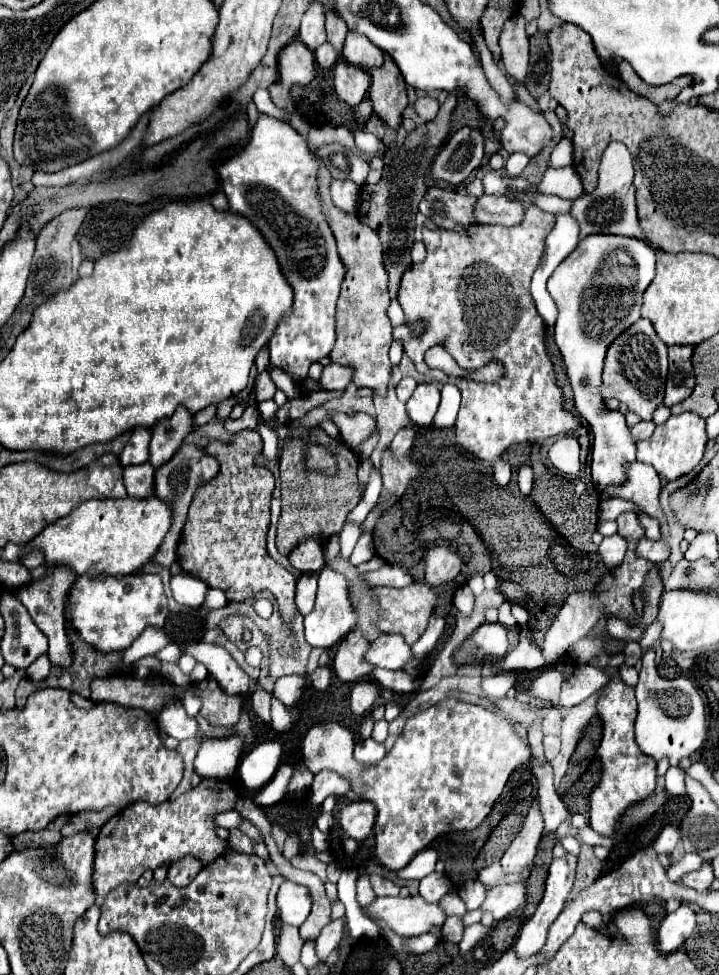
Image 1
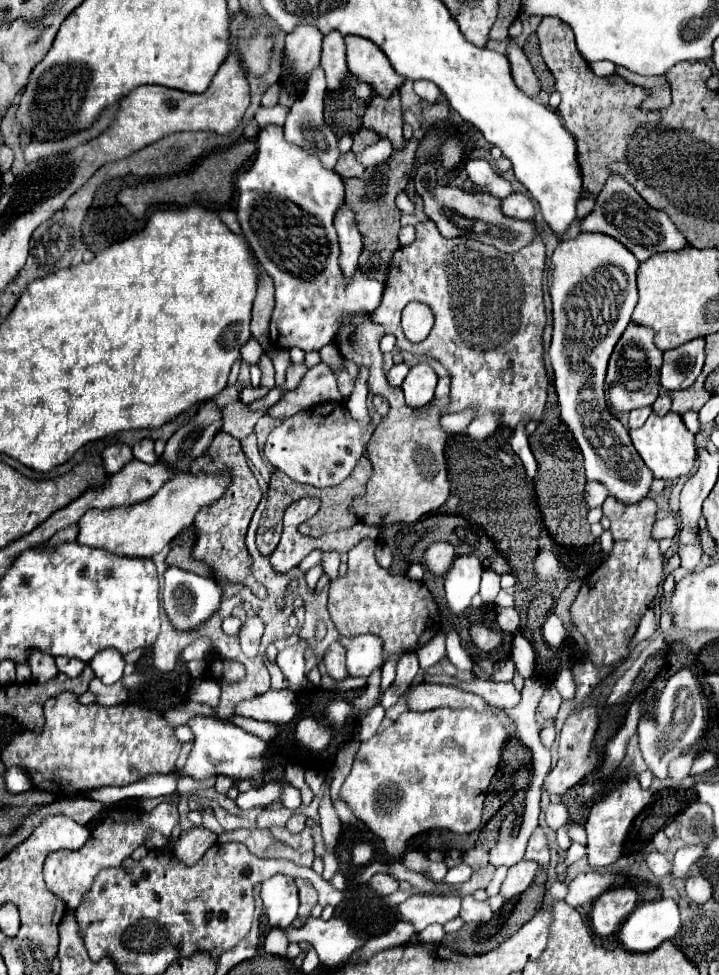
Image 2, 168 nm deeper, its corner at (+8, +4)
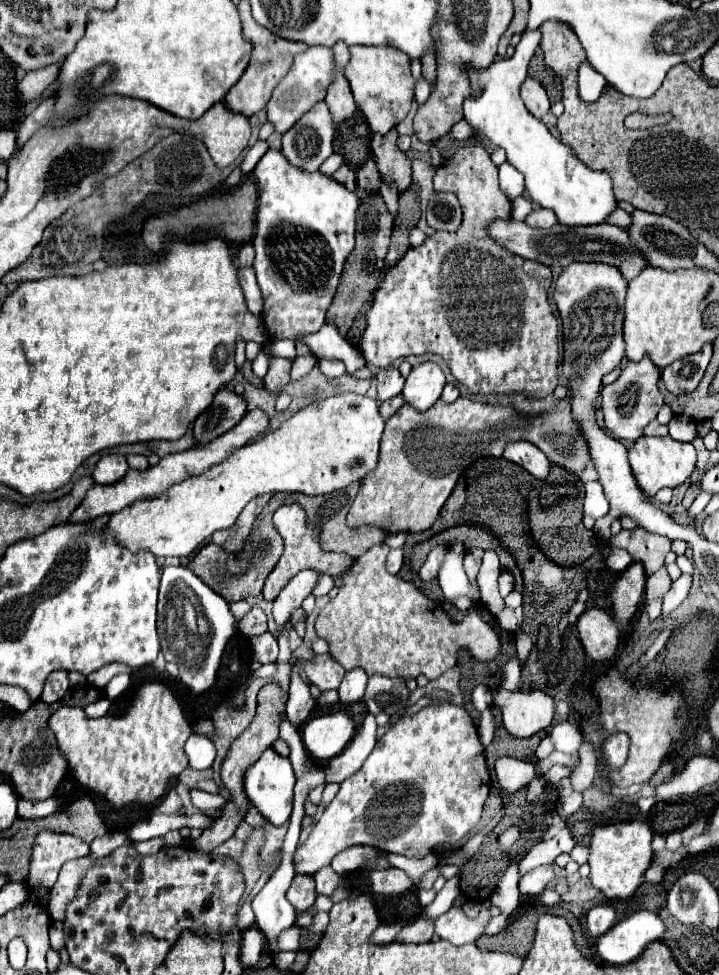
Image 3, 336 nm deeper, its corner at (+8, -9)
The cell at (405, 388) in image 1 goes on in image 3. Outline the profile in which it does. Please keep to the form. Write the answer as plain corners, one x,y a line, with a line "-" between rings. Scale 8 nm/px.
396,367
390,369
382,369
378,375
378,401
388,401
396,395
402,393
404,387
404,377
398,373

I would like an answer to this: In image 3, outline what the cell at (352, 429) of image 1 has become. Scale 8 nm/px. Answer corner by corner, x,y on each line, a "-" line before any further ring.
306,355
306,357
298,357
292,363
292,371
290,371
290,379
292,381
300,381
304,375
308,375
308,371
314,367
316,357
314,355

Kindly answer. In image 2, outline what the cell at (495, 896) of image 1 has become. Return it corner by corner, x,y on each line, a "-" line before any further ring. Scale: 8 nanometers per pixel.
520,860
512,868
508,868
508,876
500,890
506,896
506,900
520,896
532,884
536,870
538,870
538,862
532,862
532,860

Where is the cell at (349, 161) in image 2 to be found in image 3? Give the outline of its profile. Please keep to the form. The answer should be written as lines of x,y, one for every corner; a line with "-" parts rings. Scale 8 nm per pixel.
342,165
342,167
332,175
332,179
336,179
338,183
342,183
342,185
344,185
346,189
350,189
350,191
356,189
356,175
354,175
352,167
348,167
348,165

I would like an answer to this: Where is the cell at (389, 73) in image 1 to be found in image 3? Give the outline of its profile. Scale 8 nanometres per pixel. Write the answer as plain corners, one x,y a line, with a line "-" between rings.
390,129
386,135
374,133
372,135
372,153
382,177
394,181
400,191
404,191
412,183
410,173
410,159
404,151
396,147
398,131

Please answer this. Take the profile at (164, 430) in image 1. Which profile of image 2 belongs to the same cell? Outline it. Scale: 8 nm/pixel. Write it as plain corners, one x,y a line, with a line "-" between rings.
148,438
136,442
136,444
132,446
132,454
134,454
136,460
142,460
142,462
146,462
146,464
154,464
154,462
158,460
156,454
154,454
154,442
148,440

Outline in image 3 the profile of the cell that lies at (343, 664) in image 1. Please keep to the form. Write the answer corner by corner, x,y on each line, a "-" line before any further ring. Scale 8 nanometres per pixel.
314,655
310,661
306,661
306,675
312,685
316,685
320,691
338,689
340,681
344,679
346,669
332,657
332,655

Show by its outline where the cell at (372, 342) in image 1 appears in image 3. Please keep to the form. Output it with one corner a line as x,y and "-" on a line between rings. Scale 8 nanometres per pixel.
458,397
450,405
436,401
424,413
402,405
386,421
380,439
378,467
362,479
360,491
346,517
348,527
376,525
388,535
396,531
420,533
430,529
462,471
478,457
500,457
504,445
516,439
528,439
542,449
552,463
562,465
570,473
580,473
590,463
590,457
568,407
568,401
562,399
556,401
548,417
528,419
512,407
490,407
468,397

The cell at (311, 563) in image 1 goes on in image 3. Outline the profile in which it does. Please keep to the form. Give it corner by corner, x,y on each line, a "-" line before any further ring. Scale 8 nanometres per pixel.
292,503
292,505
282,505
276,513
274,513
274,525
278,529
278,533
282,535
284,539
284,553
278,561
278,565
274,567
274,571
268,575
266,583
264,583
264,589
262,589
262,595
266,601
274,601
280,591
288,585
288,581
304,571
304,569
316,569
320,573
328,573
328,575
338,575
342,573
352,561
354,557
346,555
346,553
334,553
334,551
324,551
320,547
320,527
318,525
310,525
308,523
308,517
304,513
304,509
298,505
298,503

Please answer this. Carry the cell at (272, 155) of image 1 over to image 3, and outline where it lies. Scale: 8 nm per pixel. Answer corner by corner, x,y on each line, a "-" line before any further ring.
268,149
254,167
254,181
258,185
258,209
252,245
256,249
254,271
264,297
264,327
272,341
290,339
294,343
302,343
306,335
320,331
326,321
342,265
354,247
358,197
324,173
304,173
302,169
288,165
288,159
274,149

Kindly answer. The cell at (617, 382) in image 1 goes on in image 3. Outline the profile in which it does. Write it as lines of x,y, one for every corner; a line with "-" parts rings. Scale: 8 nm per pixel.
644,357
640,361
626,361
618,379
612,385
602,387
604,423
616,439
636,441
638,437
642,437
644,425
656,419
660,407
664,405
662,395
658,391
658,379
660,379
660,367
652,365
650,357

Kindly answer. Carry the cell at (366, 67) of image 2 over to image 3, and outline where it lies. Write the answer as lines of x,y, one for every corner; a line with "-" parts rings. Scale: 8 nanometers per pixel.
350,47
350,63
346,65
346,79
354,93
356,105
366,115
374,133
388,133
410,111
414,99
414,79
410,75
410,59
406,53
392,47

